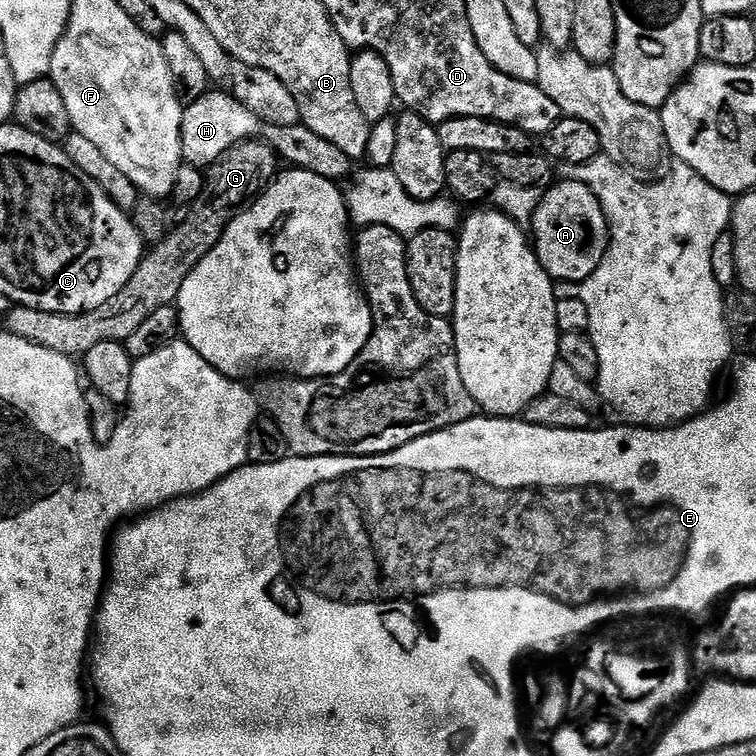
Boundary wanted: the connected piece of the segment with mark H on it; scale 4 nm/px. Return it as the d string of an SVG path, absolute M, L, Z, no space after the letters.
M210 90L198 98L198 102L187 105L182 118L182 154L183 163L192 165L201 170L207 170L226 150L230 150L235 144L241 144L243 140L265 141L276 151L281 161L289 160L289 165L295 166L302 172L313 172L322 178L333 182L340 179L354 168L353 161L349 160L334 142L326 142L326 138L318 138L314 130L310 130L302 122L294 126L274 126L268 124L258 114L246 110L242 102L238 102L231 91L216 92Z

